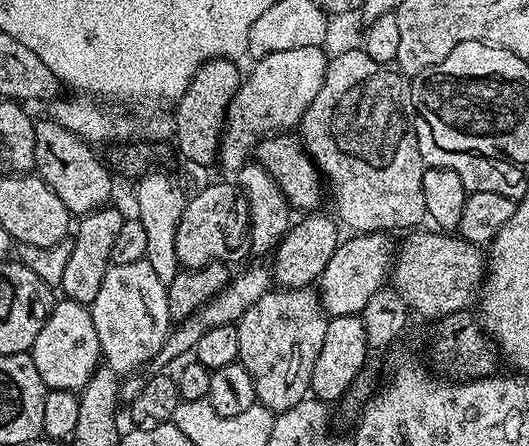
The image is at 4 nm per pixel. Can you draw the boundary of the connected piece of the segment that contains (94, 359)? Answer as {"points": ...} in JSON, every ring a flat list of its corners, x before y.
{"points":[[64,297,58,298,43,329,39,329,39,337,35,337,31,354,35,369,39,369,39,377,43,377,46,388,80,392,103,359,89,307]]}

